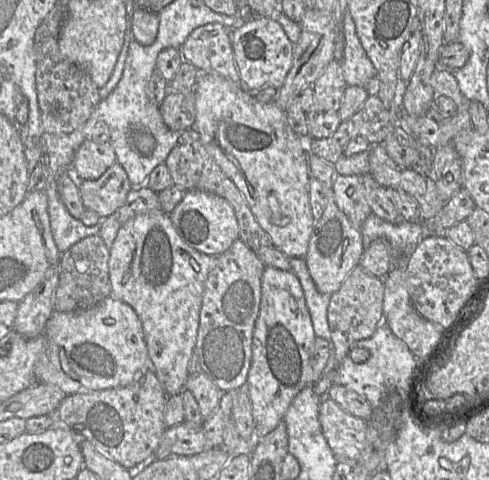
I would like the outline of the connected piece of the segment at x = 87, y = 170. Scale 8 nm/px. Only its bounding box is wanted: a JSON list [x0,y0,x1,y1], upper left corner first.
[70,138,115,180]

